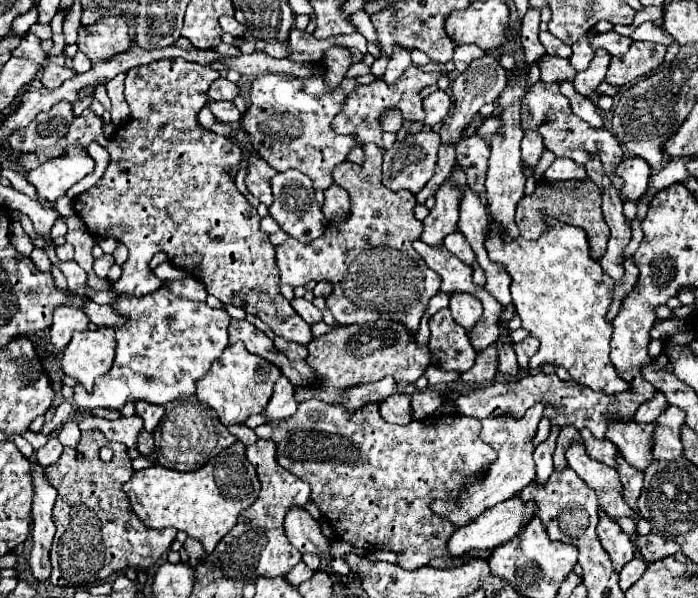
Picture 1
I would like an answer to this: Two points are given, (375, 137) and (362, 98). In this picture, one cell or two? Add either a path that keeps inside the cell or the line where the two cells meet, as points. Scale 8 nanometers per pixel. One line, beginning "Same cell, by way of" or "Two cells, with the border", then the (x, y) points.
Same cell, by way of (370, 116)

